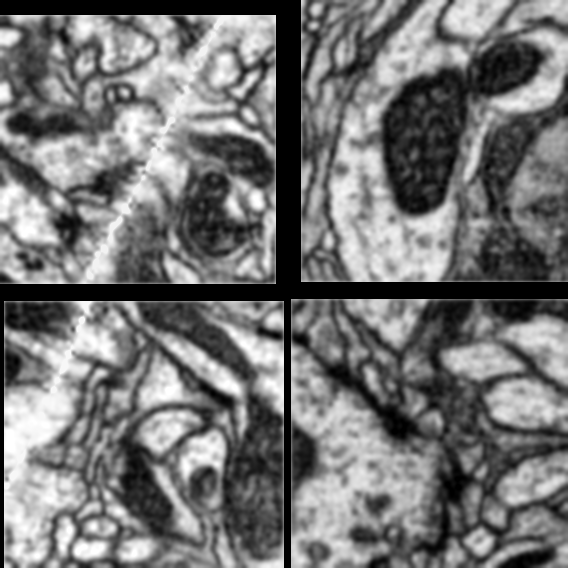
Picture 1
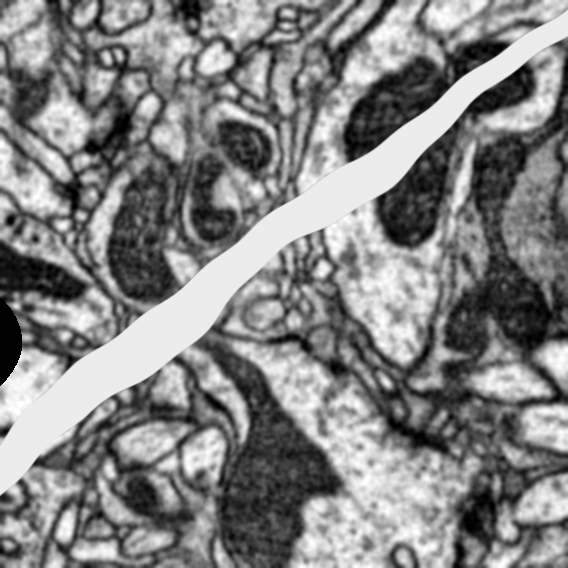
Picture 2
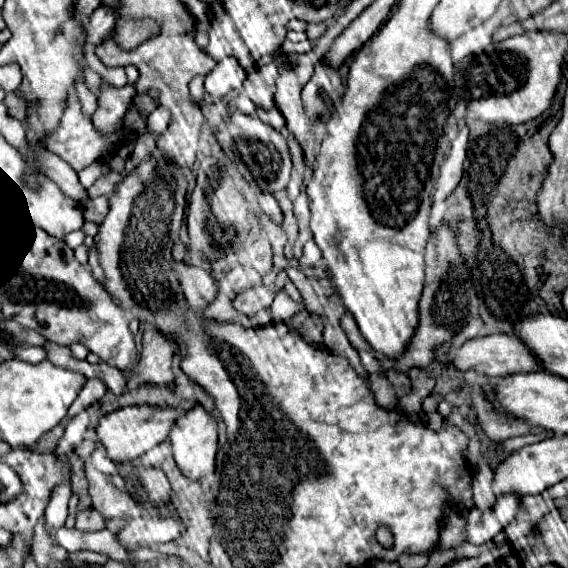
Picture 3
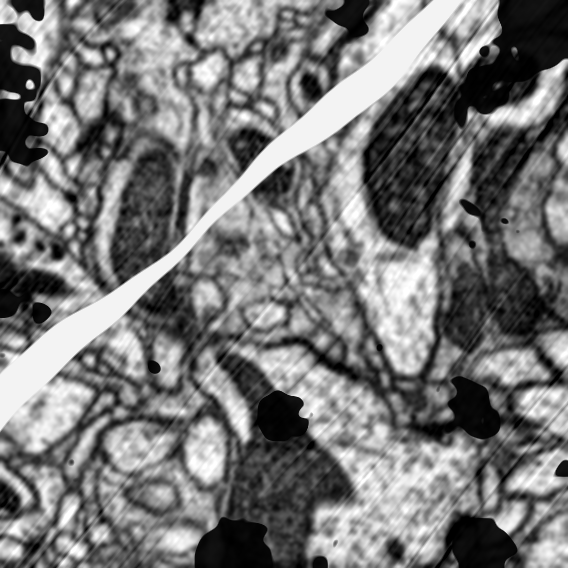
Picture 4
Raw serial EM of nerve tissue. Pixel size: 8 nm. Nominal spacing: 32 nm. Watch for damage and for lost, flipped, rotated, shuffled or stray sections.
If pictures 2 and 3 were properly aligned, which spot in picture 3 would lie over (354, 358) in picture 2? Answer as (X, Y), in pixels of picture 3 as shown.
(344, 345)

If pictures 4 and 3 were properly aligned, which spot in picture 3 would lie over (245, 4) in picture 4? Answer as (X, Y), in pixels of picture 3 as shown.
(256, 15)

